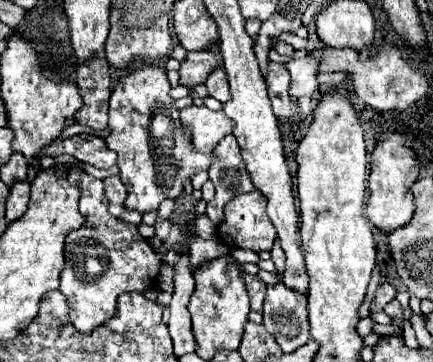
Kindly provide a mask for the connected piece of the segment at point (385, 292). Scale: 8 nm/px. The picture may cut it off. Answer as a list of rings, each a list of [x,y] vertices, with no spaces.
[[[381,284],[379,288],[377,288],[377,294],[375,294],[375,298],[373,298],[373,302],[371,302],[371,312],[381,312],[393,298],[395,298],[395,288],[391,286],[391,284]]]

